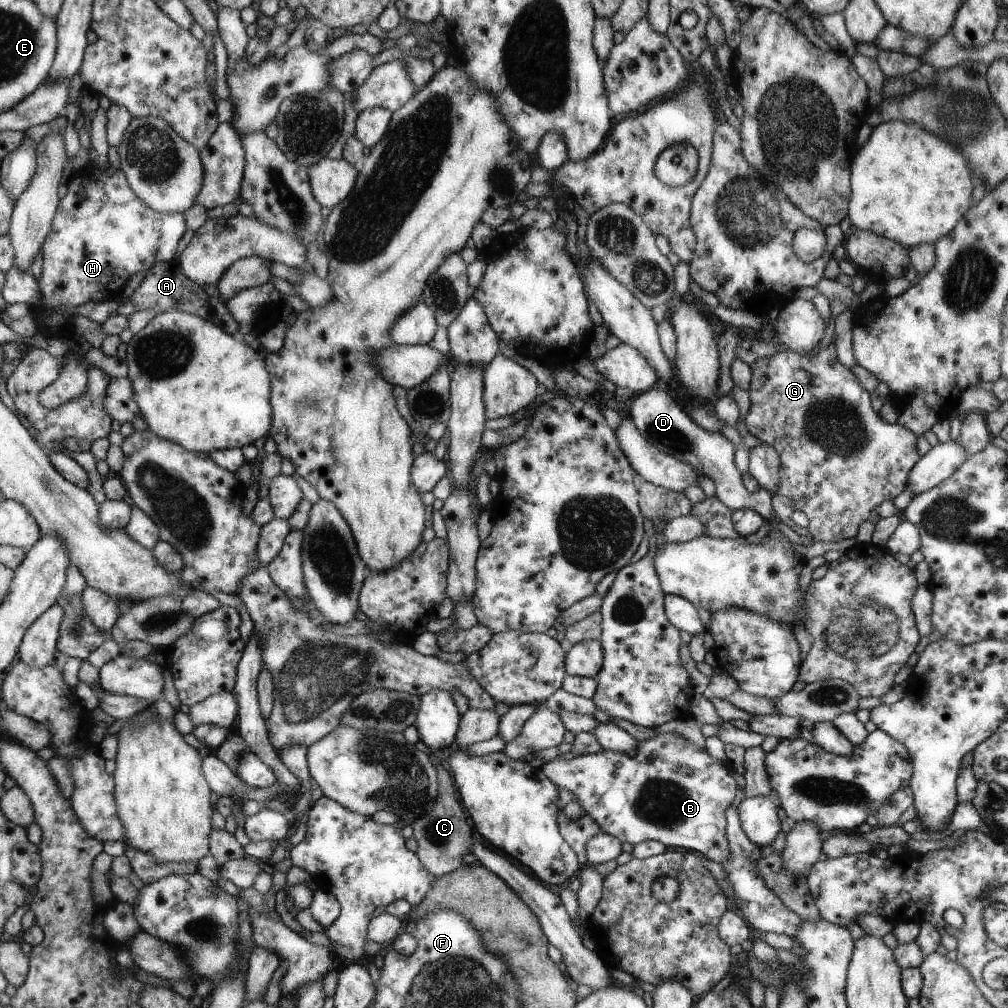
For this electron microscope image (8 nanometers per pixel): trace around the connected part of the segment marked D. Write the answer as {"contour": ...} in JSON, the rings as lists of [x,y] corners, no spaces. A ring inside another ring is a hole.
{"contour":[[[654,387],[647,390],[628,403],[628,416],[633,419],[638,430],[644,435],[650,444],[654,445],[664,454],[673,456],[694,468],[700,475],[707,476],[715,483],[716,495],[727,507],[733,511],[740,509],[753,509],[762,515],[766,521],[775,516],[772,507],[770,490],[760,488],[757,492],[746,490],[744,475],[734,463],[734,452],[736,446],[724,437],[722,433],[711,433],[698,426],[688,414],[676,404],[670,394],[662,392],[662,387]]]}

